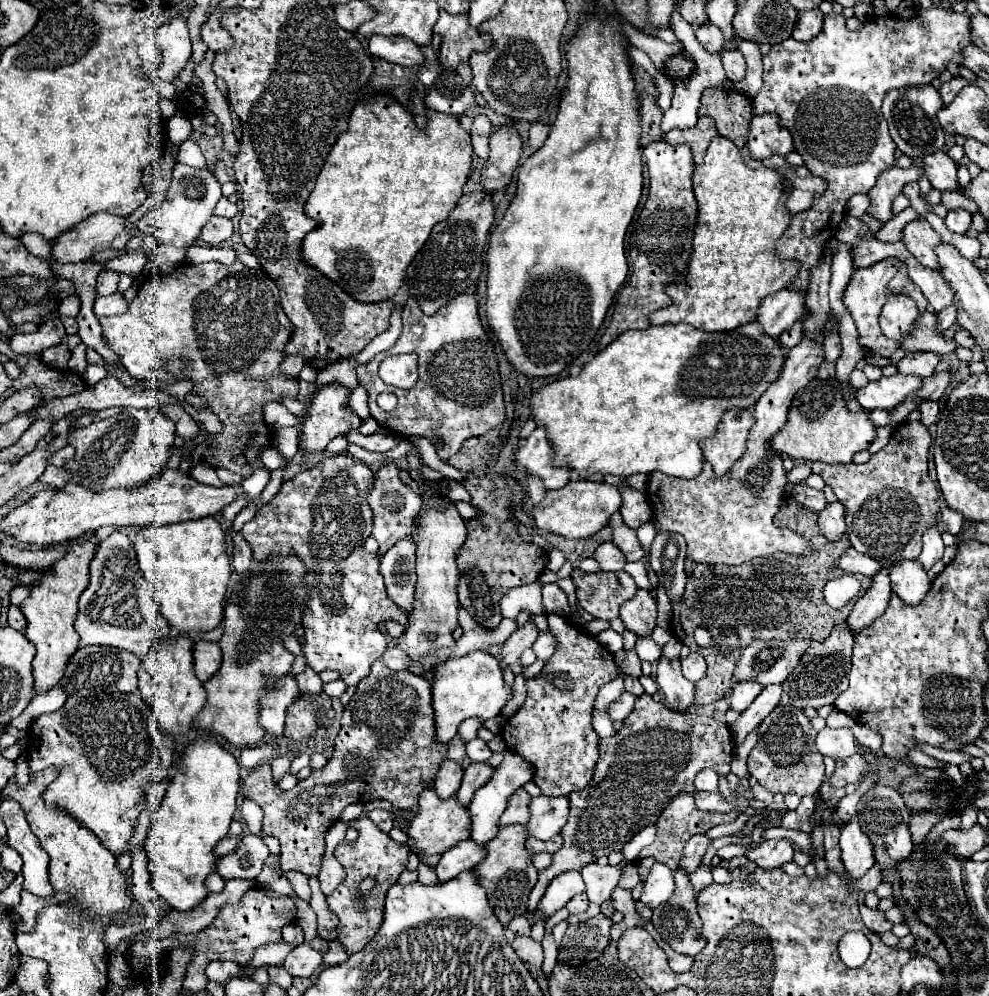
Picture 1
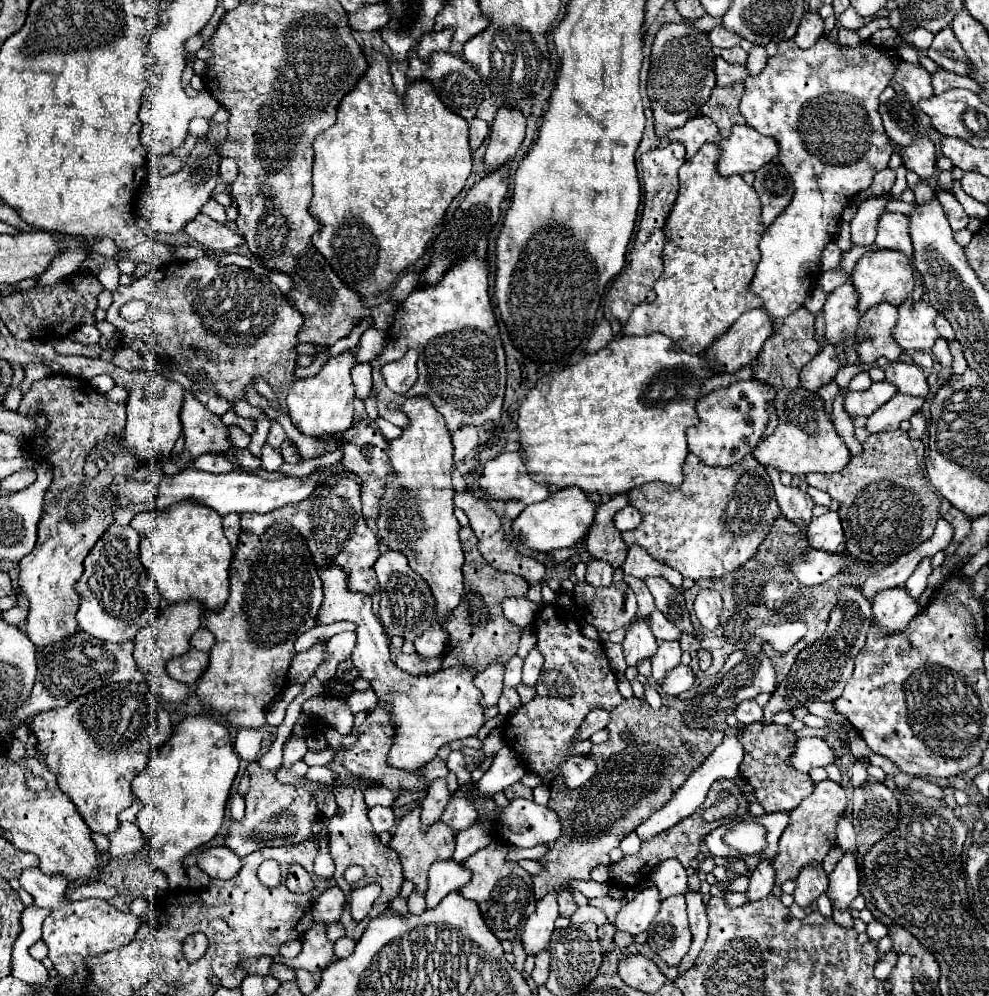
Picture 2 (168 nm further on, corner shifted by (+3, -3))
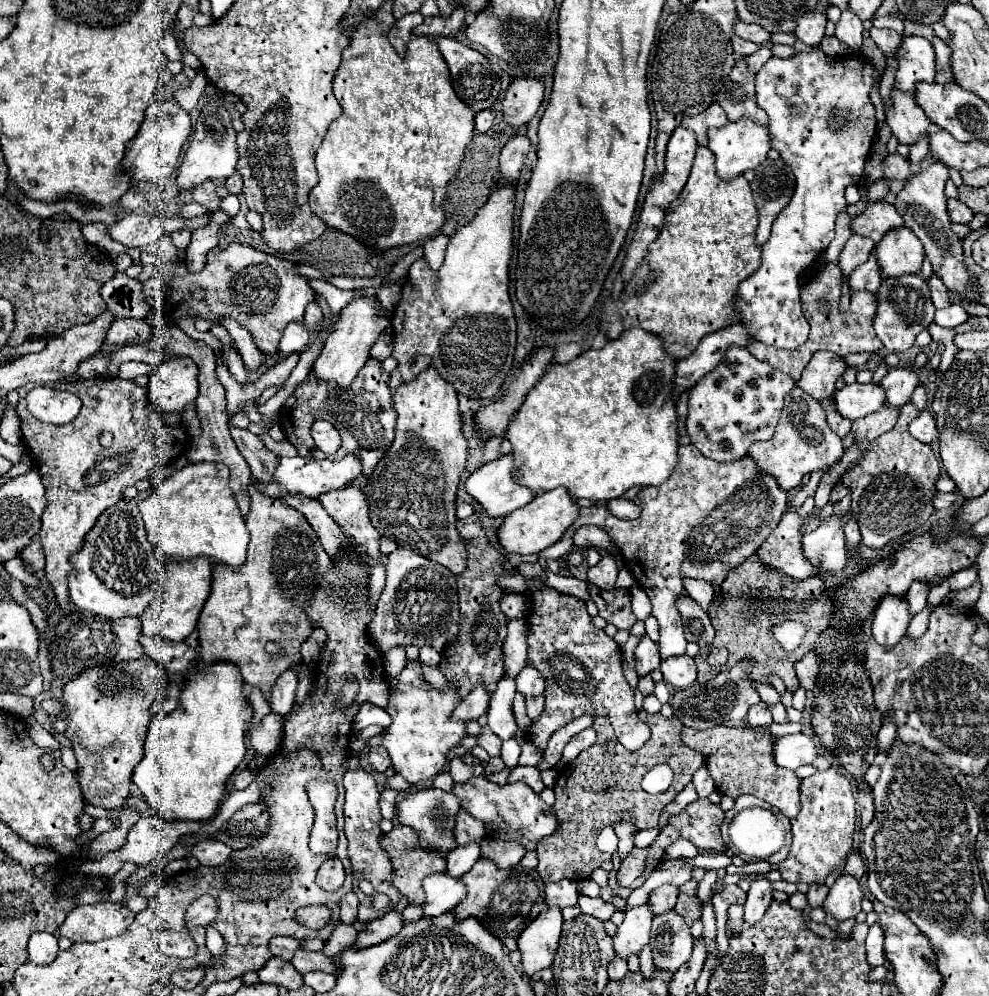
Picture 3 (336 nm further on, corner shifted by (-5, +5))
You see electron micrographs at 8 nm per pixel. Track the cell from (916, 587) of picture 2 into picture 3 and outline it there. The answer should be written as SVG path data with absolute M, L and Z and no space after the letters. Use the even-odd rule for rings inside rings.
M913 582L909 592L907 592L907 600L911 606L911 614L921 612L927 606L927 596L929 596L931 586L927 582Z

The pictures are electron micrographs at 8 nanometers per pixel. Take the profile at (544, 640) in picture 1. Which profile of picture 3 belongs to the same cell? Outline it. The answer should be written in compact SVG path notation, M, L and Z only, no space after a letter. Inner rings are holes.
M525 666L517 674L515 684L517 684L517 692L521 692L525 698L543 694L543 690L545 690L545 680L543 680L543 676L539 674L539 670L535 666Z

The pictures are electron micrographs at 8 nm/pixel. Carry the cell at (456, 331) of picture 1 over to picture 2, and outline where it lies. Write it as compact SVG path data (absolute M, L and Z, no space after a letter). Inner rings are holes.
M473 252L467 258L455 262L455 266L447 270L439 284L413 290L399 304L395 322L389 328L389 344L377 360L371 360L371 366L373 384L379 388L379 416L399 428L407 426L407 416L403 414L401 406L411 396L427 396L435 410L443 414L449 432L455 432L465 424L481 426L499 420L507 370L497 318L489 298L487 260L479 260L479 256ZM411 346L419 352L419 378L415 386L405 396L401 396L383 386L381 366L399 360ZM389 402L393 402L397 410L389 410Z

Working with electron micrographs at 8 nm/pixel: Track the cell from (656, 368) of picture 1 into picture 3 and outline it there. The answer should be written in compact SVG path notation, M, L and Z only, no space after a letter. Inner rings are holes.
M641 328L625 330L617 340L609 340L601 350L587 350L581 356L577 356L575 360L571 360L569 364L555 364L549 372L543 374L543 378L535 384L535 388L531 388L531 392L527 394L525 402L521 404L521 408L517 412L517 418L507 426L505 436L513 444L513 456L515 456L515 470L513 470L515 480L521 486L531 488L535 494L539 494L541 490L547 492L557 486L565 486L573 498L589 498L595 502L619 498L633 486L663 484L679 464L679 454L677 454L677 450L679 450L679 416L677 416L677 404L673 398L675 368L677 368L677 360L665 350L663 338L655 336L653 332L645 332Z

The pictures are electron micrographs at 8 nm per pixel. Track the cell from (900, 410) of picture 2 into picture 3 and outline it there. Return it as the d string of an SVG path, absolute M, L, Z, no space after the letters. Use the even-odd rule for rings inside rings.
M883 406L877 412L867 414L865 418L853 422L853 432L855 432L855 438L863 442L863 452L867 450L871 440L891 430L897 424L897 418L899 418L897 406Z

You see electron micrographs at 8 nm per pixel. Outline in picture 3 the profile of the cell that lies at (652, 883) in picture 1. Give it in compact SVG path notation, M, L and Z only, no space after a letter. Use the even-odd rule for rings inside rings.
M649 902L629 908L625 912L623 924L617 928L617 934L613 938L615 952L621 954L623 958L629 958L631 954L639 954L641 946L649 942L653 916L655 914L653 914Z

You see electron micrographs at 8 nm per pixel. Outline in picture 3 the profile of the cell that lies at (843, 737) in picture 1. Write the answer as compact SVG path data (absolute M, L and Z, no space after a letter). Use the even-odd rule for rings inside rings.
M793 734L781 736L775 742L775 762L783 768L797 770L799 766L811 764L819 758L817 744L809 734Z

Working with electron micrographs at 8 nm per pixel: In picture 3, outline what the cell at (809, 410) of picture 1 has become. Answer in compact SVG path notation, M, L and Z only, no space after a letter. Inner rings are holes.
M795 386L785 398L781 420L777 424L775 436L771 438L771 442L753 442L747 454L757 462L757 466L761 466L763 472L775 476L779 486L783 486L785 490L791 490L801 484L801 478L805 474L811 474L815 470L821 470L825 466L839 462L843 456L843 442L829 428L827 414L821 402L811 398L799 386Z

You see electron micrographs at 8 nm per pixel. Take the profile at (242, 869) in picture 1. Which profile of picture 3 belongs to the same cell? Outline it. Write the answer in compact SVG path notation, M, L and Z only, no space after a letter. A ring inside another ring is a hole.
M205 840L199 842L193 848L193 856L203 864L203 866L221 866L227 862L227 858L231 856L233 848L219 842L219 840Z

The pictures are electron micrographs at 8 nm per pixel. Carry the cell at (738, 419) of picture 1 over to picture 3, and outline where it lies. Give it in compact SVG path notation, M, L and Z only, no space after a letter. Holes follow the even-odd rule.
M733 346L727 350L723 362L691 388L685 424L691 444L711 460L733 462L743 458L753 442L773 436L783 398L793 386L795 382L787 374L759 362L747 352L747 348Z

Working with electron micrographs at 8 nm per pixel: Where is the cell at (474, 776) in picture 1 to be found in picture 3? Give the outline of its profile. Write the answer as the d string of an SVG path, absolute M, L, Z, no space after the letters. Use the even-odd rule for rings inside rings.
M459 810L455 814L455 840L457 844L465 844L465 842L473 842L475 838L483 840L485 838L485 826L481 820L473 818L467 810Z

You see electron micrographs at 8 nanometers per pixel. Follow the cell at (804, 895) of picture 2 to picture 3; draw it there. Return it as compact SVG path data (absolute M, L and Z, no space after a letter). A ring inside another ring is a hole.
M809 884L809 890L807 890L807 900L809 900L809 906L815 908L815 906L821 906L825 902L829 894L829 888L827 884Z

